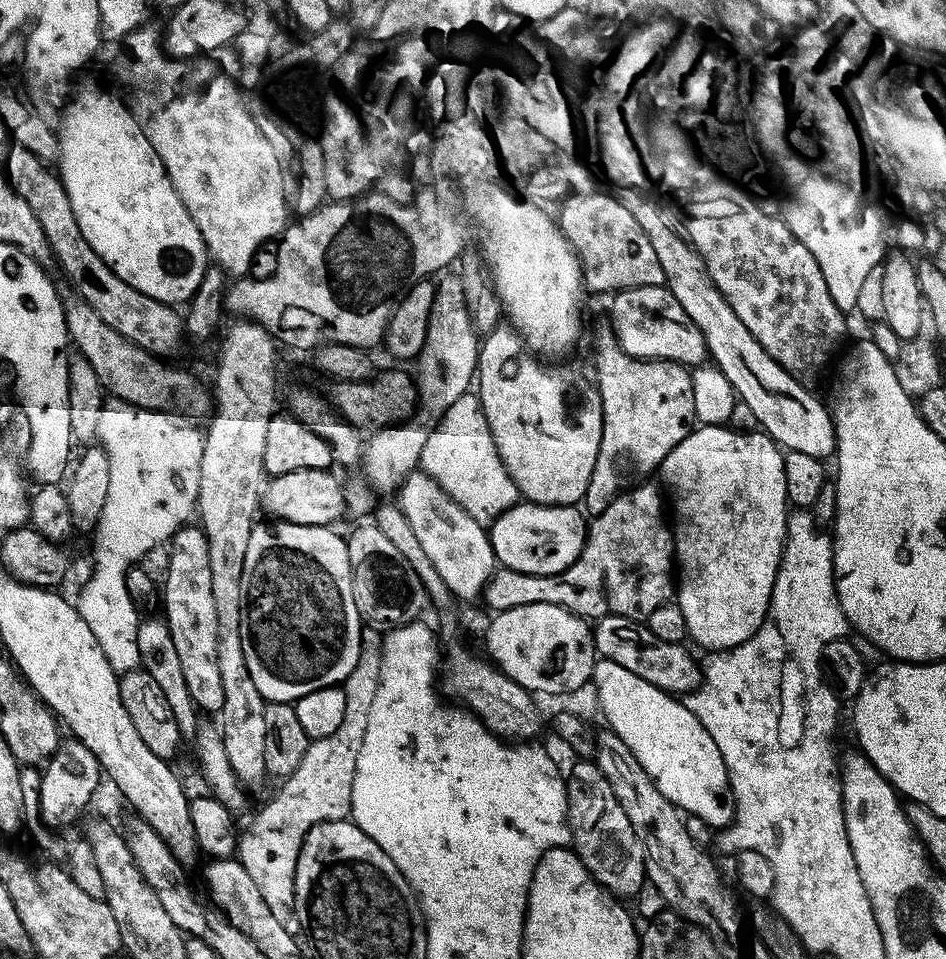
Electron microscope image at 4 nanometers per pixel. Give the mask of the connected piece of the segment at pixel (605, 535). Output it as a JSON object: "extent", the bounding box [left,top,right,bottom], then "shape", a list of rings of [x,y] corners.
{"extent":[482,483,674,622],"shape":[[[644,483],[621,491],[624,492],[621,496],[613,495],[605,503],[593,519],[596,521],[587,525],[580,557],[566,570],[553,576],[535,576],[503,566],[497,567],[488,579],[482,600],[492,607],[493,613],[505,612],[514,606],[534,606],[534,602],[546,602],[585,618],[621,616],[637,622],[647,621],[648,616],[658,610],[658,606],[669,603],[674,596],[674,532],[669,525],[668,528],[664,525],[664,508],[660,505],[659,490],[652,484]]]}

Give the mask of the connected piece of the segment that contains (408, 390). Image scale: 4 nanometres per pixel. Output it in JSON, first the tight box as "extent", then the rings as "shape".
{"extent":[326,366,418,430],"shape":[[[393,366],[388,371],[377,371],[371,379],[362,381],[344,381],[337,379],[333,388],[326,392],[331,407],[344,420],[359,430],[379,430],[390,428],[394,424],[405,423],[408,416],[418,408],[416,381],[411,375],[399,372]]]}

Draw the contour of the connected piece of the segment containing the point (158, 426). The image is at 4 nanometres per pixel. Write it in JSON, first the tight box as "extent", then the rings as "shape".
{"extent":[78,402,204,674],"shape":[[[123,402],[105,403],[98,418],[98,426],[96,432],[96,440],[99,447],[106,450],[106,458],[110,458],[110,491],[106,494],[106,506],[102,506],[102,514],[100,521],[96,523],[94,535],[96,535],[96,549],[92,552],[92,573],[88,576],[88,581],[84,584],[84,589],[80,592],[80,600],[78,599],[78,611],[82,619],[86,622],[86,626],[90,626],[90,630],[94,634],[94,638],[102,646],[102,650],[106,654],[106,662],[110,662],[110,666],[117,672],[117,674],[125,674],[132,672],[141,667],[140,654],[138,650],[138,628],[142,621],[141,614],[138,611],[138,605],[133,596],[126,590],[126,582],[124,576],[129,568],[133,567],[137,562],[143,558],[147,552],[152,552],[160,543],[171,541],[172,537],[176,535],[179,528],[185,527],[189,523],[188,520],[197,515],[198,505],[196,499],[198,498],[198,482],[200,481],[200,467],[202,466],[202,450],[204,449],[204,438],[201,429],[191,428],[188,424],[179,424],[178,421],[166,412],[152,412],[148,408],[136,408],[133,404],[126,404]]]}

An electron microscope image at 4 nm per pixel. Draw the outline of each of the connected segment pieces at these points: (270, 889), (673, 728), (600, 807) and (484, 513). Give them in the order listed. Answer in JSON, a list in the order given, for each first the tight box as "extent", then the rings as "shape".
[{"extent":[238,628,382,935],"shape":[[[364,628],[360,634],[360,653],[358,662],[354,662],[354,670],[344,679],[343,689],[346,696],[346,714],[339,723],[338,730],[328,737],[313,739],[304,752],[302,762],[293,773],[283,781],[284,784],[276,792],[276,797],[261,810],[260,816],[256,817],[248,836],[248,841],[243,841],[238,859],[243,864],[258,885],[266,906],[277,919],[287,933],[297,935],[300,922],[292,914],[294,900],[298,898],[296,891],[297,862],[300,858],[301,846],[304,844],[304,836],[316,824],[330,822],[331,820],[347,820],[352,811],[352,787],[354,786],[354,770],[358,766],[358,750],[362,750],[362,738],[366,735],[366,721],[370,718],[370,706],[374,702],[374,694],[378,691],[378,674],[382,670],[382,643],[381,633],[375,632],[372,628]]]},{"extent":[591,658,736,830],"shape":[[[603,658],[596,661],[591,683],[596,687],[599,711],[603,718],[605,716],[608,719],[607,727],[629,747],[631,754],[638,760],[638,766],[642,766],[654,786],[674,807],[689,817],[697,816],[702,823],[715,830],[728,827],[736,819],[736,803],[728,781],[726,762],[722,762],[722,754],[718,746],[714,746],[714,738],[710,738],[710,734],[685,703],[680,701],[679,704],[675,695],[663,692],[658,686],[646,682],[646,678],[638,678],[638,674],[630,674],[630,670],[624,666]]]},{"extent":[565,761,646,898],"shape":[[[575,761],[570,774],[567,773],[565,788],[567,790],[568,825],[572,831],[571,847],[580,855],[580,861],[590,870],[590,874],[604,887],[604,891],[617,898],[635,898],[646,887],[646,861],[644,847],[638,842],[638,834],[634,834],[634,826],[620,807],[620,802],[612,792],[612,786],[606,776],[599,770],[595,761]]]},{"extent":[419,395,521,525],"shape":[[[479,395],[458,398],[458,402],[454,402],[454,406],[450,406],[435,424],[428,433],[426,446],[422,446],[419,467],[454,503],[462,506],[470,518],[487,525],[521,503],[518,486],[510,478],[494,446]]]}]

